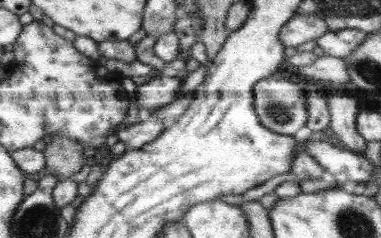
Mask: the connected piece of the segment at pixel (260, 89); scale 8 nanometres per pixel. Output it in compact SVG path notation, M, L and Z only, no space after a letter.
M266 77L253 87L254 110L263 127L279 135L294 136L307 123L305 90L282 77Z

